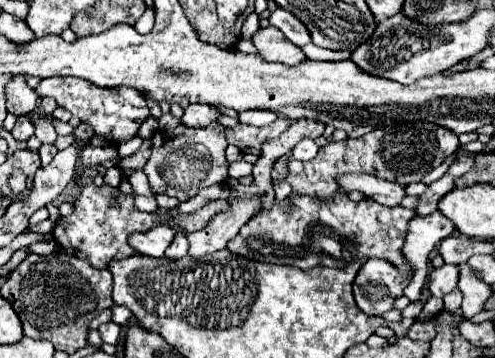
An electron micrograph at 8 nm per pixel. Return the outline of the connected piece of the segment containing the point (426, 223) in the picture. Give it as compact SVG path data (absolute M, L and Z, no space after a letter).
M434 212L430 216L414 216L410 220L410 232L404 244L404 257L415 271L412 282L408 284L404 296L410 302L418 302L422 298L422 286L428 274L428 256L438 242L452 236L456 232L454 222L444 214Z

